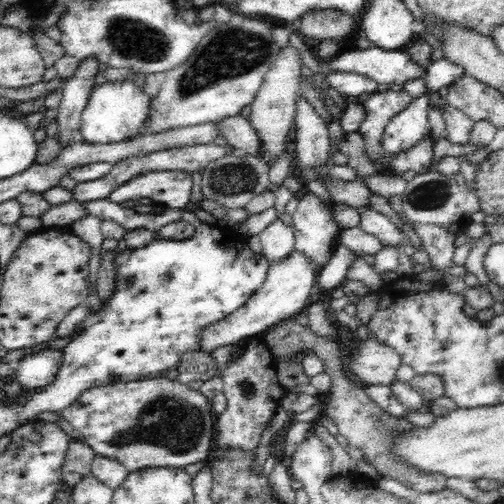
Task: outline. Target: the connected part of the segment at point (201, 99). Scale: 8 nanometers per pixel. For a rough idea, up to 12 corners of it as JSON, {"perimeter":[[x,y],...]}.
{"perimeter":[[260,18],[217,23],[164,73],[137,136],[240,116],[280,52]]}

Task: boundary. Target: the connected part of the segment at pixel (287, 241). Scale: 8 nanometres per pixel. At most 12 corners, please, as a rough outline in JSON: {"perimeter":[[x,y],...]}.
{"perimeter":[[279,218],[259,232],[264,256],[280,262],[295,250],[293,227]]}

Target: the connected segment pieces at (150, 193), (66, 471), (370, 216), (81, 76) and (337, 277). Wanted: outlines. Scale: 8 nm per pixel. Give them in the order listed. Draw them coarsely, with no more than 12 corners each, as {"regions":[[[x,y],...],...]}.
{"regions":[[[153,171],[118,186],[110,202],[151,198],[153,204],[185,209],[192,174]],[[70,440],[62,465],[72,489],[91,475],[97,454],[84,440]],[[360,210],[359,227],[384,247],[407,243],[402,229],[386,215]],[[80,60],[65,79],[56,118],[62,149],[83,141],[81,115],[103,67]],[[338,246],[319,270],[316,286],[325,294],[346,280],[356,253]]]}

